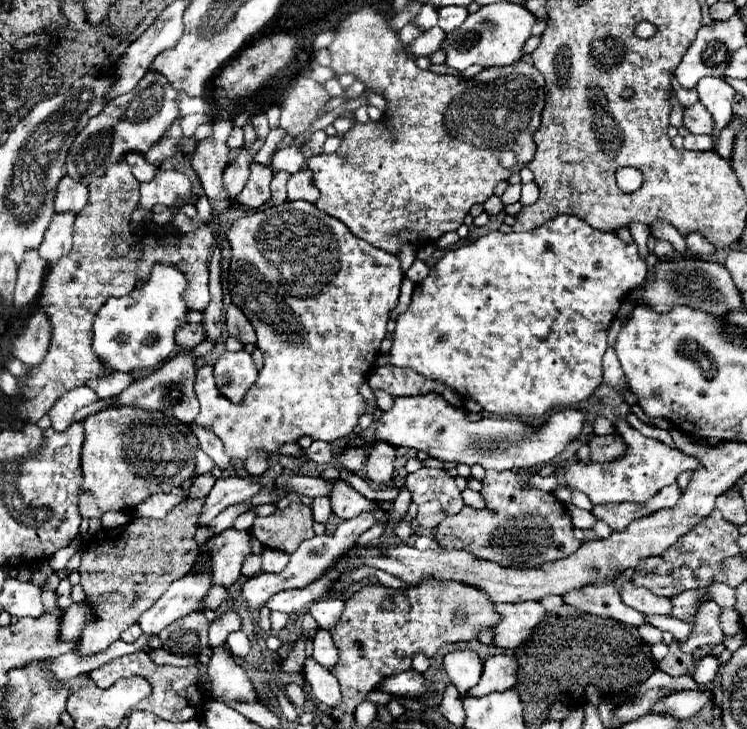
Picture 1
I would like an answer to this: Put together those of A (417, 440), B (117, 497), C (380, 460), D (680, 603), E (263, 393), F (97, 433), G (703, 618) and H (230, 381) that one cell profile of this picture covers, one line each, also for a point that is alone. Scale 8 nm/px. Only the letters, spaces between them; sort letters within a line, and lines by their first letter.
A
B F
C
D
E
G
H

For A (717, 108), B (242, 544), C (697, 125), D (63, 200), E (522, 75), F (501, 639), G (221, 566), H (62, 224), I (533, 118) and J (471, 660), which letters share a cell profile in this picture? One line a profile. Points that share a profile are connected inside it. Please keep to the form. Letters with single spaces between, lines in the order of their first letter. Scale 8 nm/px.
A
B G
C
D
E I
F
H
J

